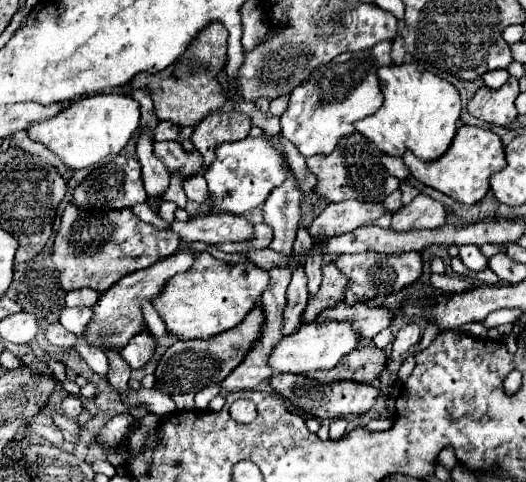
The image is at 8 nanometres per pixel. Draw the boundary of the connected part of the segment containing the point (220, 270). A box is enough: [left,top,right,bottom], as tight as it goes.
[153,252,269,340]

